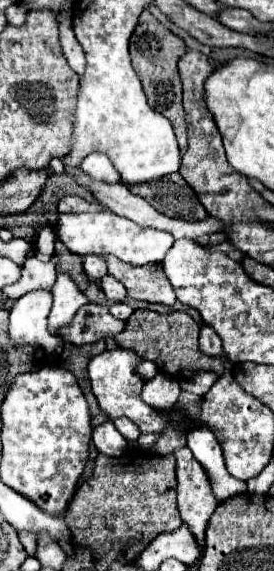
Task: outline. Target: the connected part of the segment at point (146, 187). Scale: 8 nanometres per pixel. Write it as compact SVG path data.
M171 173L157 181L137 185L133 193L141 195L167 217L177 217L185 221L201 221L209 217L205 207L199 203L195 191L185 183L179 173Z

